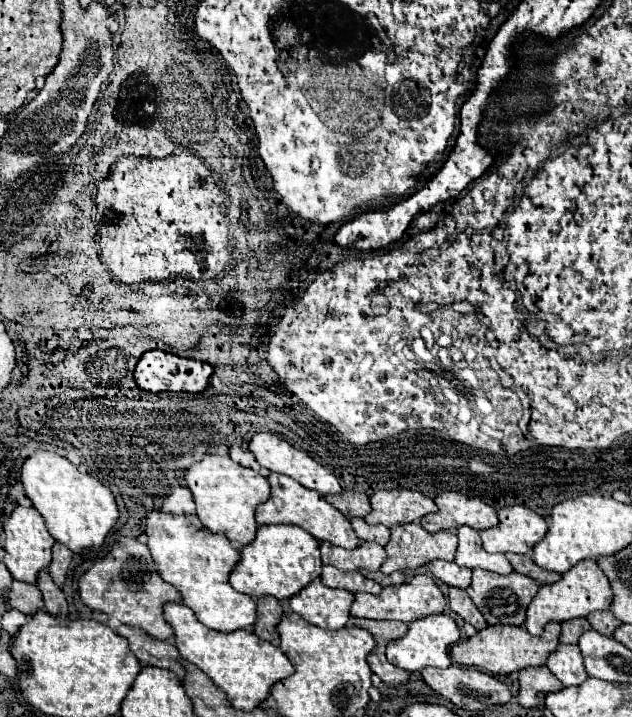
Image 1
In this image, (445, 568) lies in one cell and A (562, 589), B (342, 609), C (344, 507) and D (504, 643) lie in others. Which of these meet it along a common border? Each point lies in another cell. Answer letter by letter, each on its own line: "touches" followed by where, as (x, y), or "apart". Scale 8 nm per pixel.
A: apart
B: apart
C: apart
D: apart

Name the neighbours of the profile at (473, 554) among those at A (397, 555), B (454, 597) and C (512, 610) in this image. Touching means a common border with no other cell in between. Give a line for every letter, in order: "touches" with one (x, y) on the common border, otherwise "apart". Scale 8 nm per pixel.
A: touches (457, 544)
B: apart
C: touches (492, 572)

